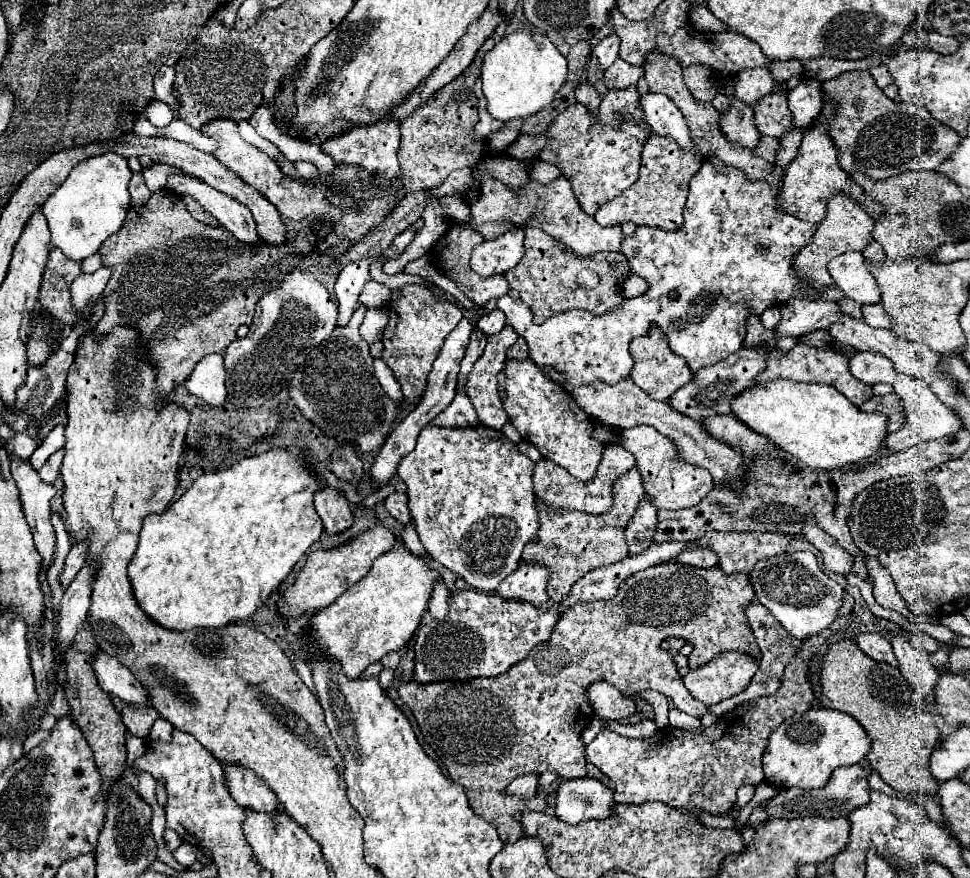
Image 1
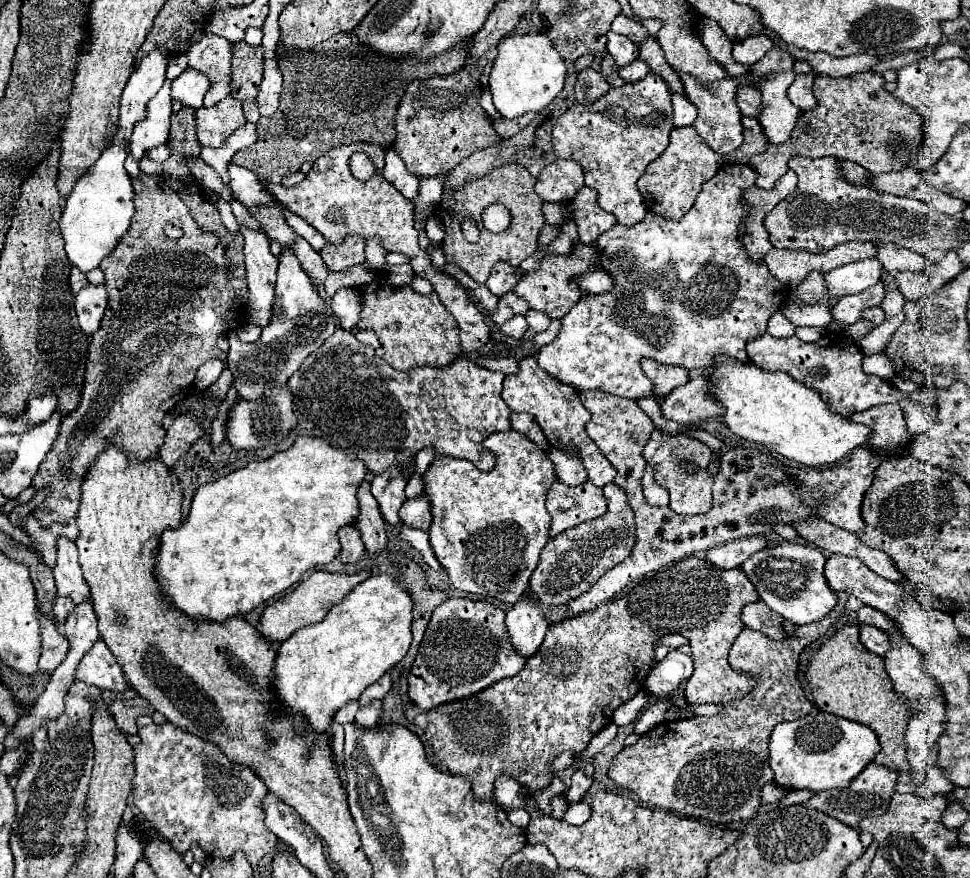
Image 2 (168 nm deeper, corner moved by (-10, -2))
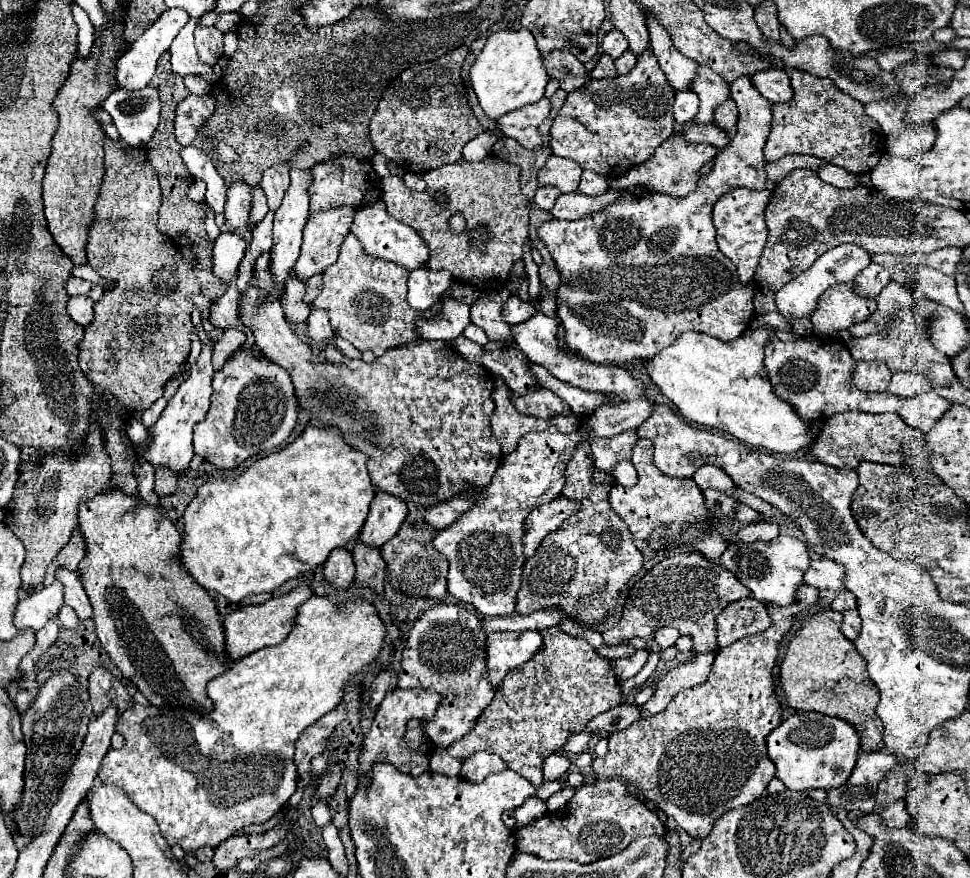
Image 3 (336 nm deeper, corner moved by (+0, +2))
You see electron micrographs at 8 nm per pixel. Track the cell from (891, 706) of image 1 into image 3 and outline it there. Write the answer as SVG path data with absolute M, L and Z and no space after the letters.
M821 611L807 617L799 633L791 637L779 671L787 705L795 711L817 711L851 723L859 733L861 751L883 749L883 725L875 713L879 691L875 683L869 681L863 659L841 633L839 625L839 611Z

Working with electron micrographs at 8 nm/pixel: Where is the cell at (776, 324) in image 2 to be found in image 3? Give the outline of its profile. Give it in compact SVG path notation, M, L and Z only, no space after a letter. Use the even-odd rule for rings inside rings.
M761 327L743 333L735 341L723 343L709 335L687 331L681 333L669 347L661 349L655 357L647 359L645 369L663 395L667 395L679 407L681 415L691 423L719 429L759 449L795 453L807 449L813 443L811 435L815 435L819 427L813 421L801 421L787 403L779 401L769 391L771 383L767 381L767 373L761 363L761 345L765 345L773 335L785 342L802 338L784 330ZM751 385L761 385L765 393L757 391L757 395L753 395Z

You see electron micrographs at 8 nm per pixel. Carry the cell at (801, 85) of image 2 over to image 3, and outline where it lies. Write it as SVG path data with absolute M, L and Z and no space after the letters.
M781 69L757 71L755 75L751 75L751 83L771 103L783 103L793 97L789 75Z

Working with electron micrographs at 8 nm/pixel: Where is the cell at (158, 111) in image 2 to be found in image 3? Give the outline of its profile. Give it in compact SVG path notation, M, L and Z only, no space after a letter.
M153 87L139 91L113 91L99 103L99 107L113 117L121 139L133 147L145 145L159 123L159 95Z

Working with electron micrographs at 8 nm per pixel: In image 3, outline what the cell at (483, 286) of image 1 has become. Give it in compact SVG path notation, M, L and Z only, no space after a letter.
M509 297L507 303L503 303L503 319L511 325L519 325L535 315L535 307L527 301L521 301L519 297Z

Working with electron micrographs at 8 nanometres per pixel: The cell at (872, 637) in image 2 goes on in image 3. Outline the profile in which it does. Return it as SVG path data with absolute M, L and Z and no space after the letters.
M849 609L849 611L843 611L843 623L841 623L841 631L843 635L853 641L857 635L859 635L859 625L861 625L861 617L857 613L857 609Z

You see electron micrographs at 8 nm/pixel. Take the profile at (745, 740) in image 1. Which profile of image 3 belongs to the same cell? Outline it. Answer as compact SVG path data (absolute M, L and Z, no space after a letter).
M799 585L795 593L795 603L787 607L767 605L767 613L771 617L769 629L763 633L755 633L729 645L727 649L715 651L715 661L711 665L709 677L705 683L695 685L691 689L679 691L667 709L655 717L639 719L623 731L609 735L609 751L605 757L593 761L593 771L601 779L623 779L633 783L645 799L653 801L661 807L669 817L677 821L681 829L685 829L695 839L705 839L713 829L715 821L733 807L747 805L755 801L775 777L775 765L767 757L765 737L779 727L781 723L781 705L773 693L773 677L771 669L775 665L777 647L783 635L793 625L793 615L803 613L803 609L811 609L819 597L819 589L809 585Z

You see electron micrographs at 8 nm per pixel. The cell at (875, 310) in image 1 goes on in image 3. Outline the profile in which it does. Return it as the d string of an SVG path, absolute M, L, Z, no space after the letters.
M835 283L823 293L811 315L813 331L819 337L829 337L837 331L849 329L859 321L865 321L875 311L875 299L861 297L855 291L855 283Z

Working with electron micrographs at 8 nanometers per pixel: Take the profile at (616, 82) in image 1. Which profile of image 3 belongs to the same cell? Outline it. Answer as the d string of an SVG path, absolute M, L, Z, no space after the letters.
M627 49L619 59L615 59L617 73L621 73L621 75L629 73L629 71L635 67L635 63L637 63L637 55L635 55L631 49Z

